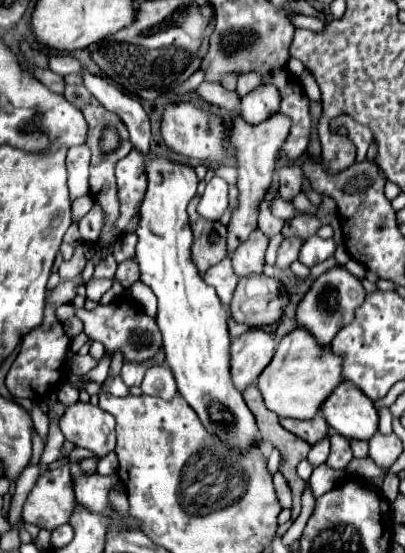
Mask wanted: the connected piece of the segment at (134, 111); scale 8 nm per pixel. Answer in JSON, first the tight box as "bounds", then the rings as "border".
{"bounds":[81,67,151,161],"border":[[[85,67],[81,69],[81,75],[85,81],[85,87],[95,95],[95,99],[99,99],[99,103],[103,103],[105,109],[109,109],[111,113],[121,117],[121,121],[129,129],[131,143],[135,147],[139,147],[139,151],[143,151],[143,155],[145,155],[145,161],[149,161],[151,159],[149,157],[151,127],[149,127],[149,117],[147,117],[145,109],[141,107],[141,101],[119,91],[115,87],[115,83],[111,83],[111,79],[93,75]]]}

